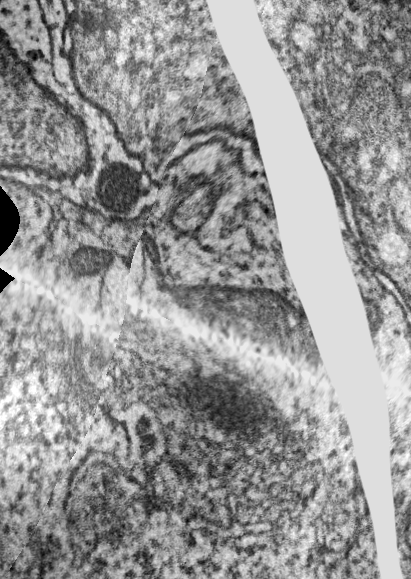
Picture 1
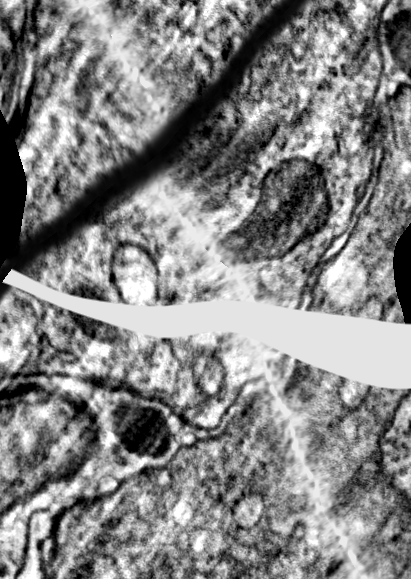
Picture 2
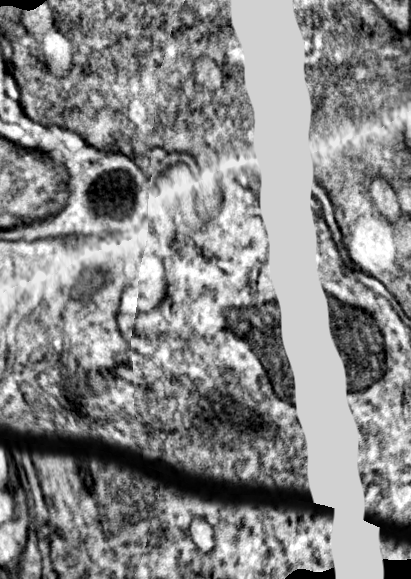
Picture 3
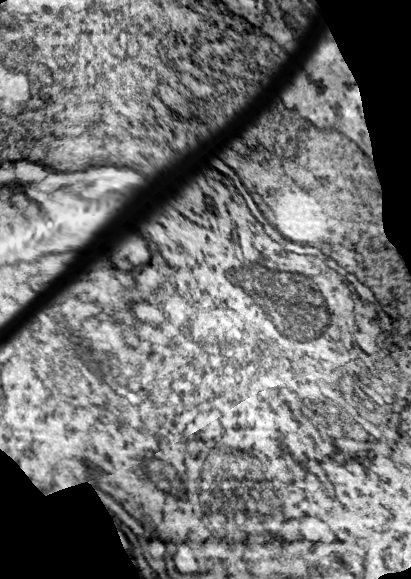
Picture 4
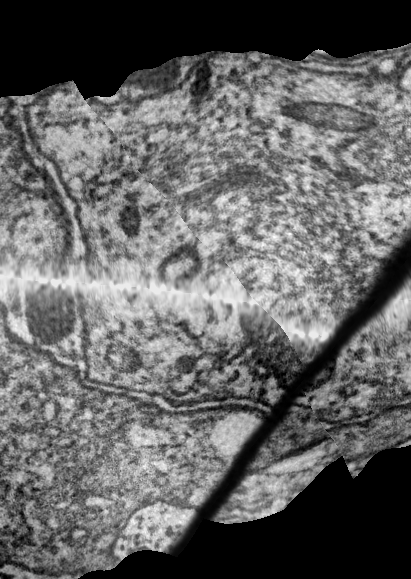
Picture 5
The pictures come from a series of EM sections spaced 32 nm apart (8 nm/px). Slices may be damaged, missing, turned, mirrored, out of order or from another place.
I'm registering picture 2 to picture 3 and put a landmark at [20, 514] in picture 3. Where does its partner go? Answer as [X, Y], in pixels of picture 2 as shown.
[9, 54]

